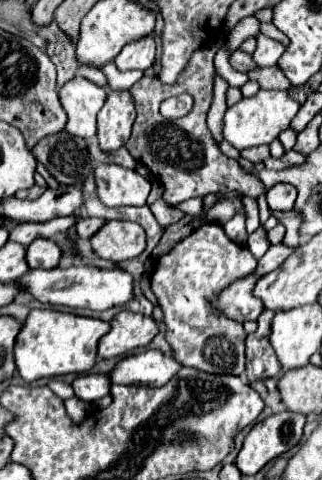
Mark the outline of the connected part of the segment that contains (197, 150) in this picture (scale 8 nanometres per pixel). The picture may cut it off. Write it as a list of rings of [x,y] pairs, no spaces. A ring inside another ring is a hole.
[[[218,37],[210,49],[200,49],[200,53],[192,57],[192,65],[188,65],[188,73],[184,73],[184,81],[180,81],[180,85],[172,85],[172,87],[160,85],[158,77],[144,75],[130,89],[136,107],[136,121],[126,149],[136,161],[144,163],[152,171],[152,175],[156,175],[156,179],[164,187],[164,201],[170,205],[176,205],[192,197],[206,197],[210,193],[232,193],[232,191],[256,199],[260,193],[266,191],[258,177],[242,171],[236,159],[230,159],[220,151],[218,143],[212,139],[210,129],[206,127],[206,113],[212,103],[212,95],[214,95],[212,87],[216,75],[212,59],[220,48],[220,43],[222,37]],[[182,93],[192,95],[194,99],[192,111],[182,119],[174,119],[174,121],[164,119],[158,113],[160,103],[168,97]]]

